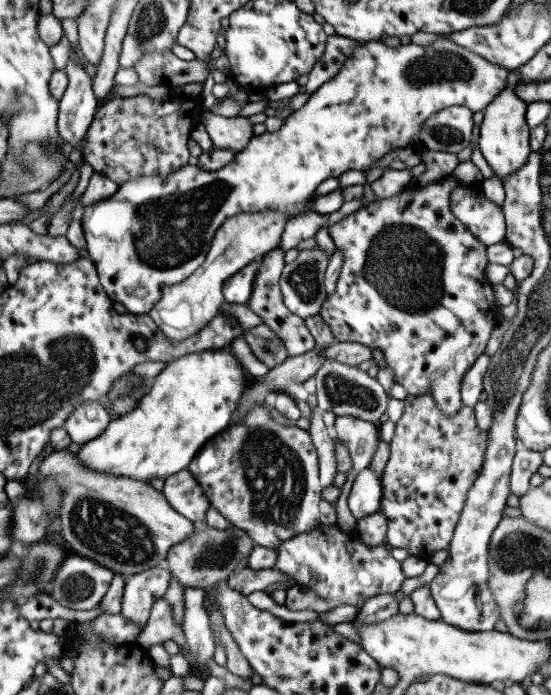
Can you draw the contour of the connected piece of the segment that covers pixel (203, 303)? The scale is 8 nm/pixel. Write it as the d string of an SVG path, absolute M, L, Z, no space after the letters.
M326 178L315 187L305 202L302 202L298 209L300 212L284 214L284 212L276 212L267 208L260 212L241 212L225 219L214 232L203 263L183 281L170 287L163 287L159 300L155 302L149 312L146 312L156 329L159 329L169 342L181 342L181 340L197 334L218 313L217 308L224 301L223 282L252 260L273 250L277 244L281 243L283 228L290 219L309 213L316 198L325 196L337 188L341 188L338 178Z

